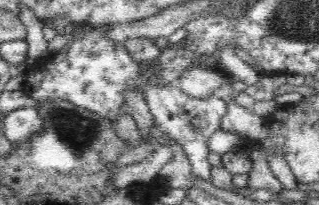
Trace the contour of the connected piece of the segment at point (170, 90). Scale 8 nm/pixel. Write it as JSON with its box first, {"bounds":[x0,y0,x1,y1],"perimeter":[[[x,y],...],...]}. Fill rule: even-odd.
{"bounds":[141,80,235,182],"perimeter":[[[150,80],[141,86],[141,92],[151,114],[155,117],[159,130],[162,133],[167,133],[177,144],[182,146],[187,154],[192,165],[192,175],[211,182],[209,177],[212,166],[207,161],[207,155],[210,152],[208,140],[216,130],[221,128],[221,121],[227,114],[228,104],[233,102],[235,91],[231,87],[231,83],[217,86],[209,98],[195,98],[189,96],[179,86],[152,84]]]}

